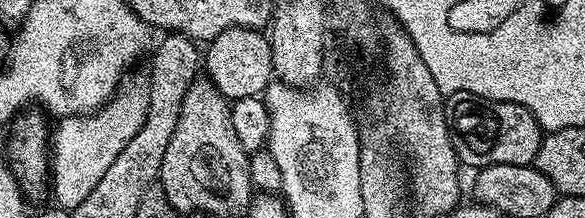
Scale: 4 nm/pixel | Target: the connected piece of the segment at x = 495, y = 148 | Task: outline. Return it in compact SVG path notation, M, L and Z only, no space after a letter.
M449 92L444 101L446 126L450 134L450 142L456 151L456 158L461 165L479 170L495 164L532 164L538 154L538 146L542 139L540 123L526 110L526 106L511 104L509 100L487 100L469 92Z

